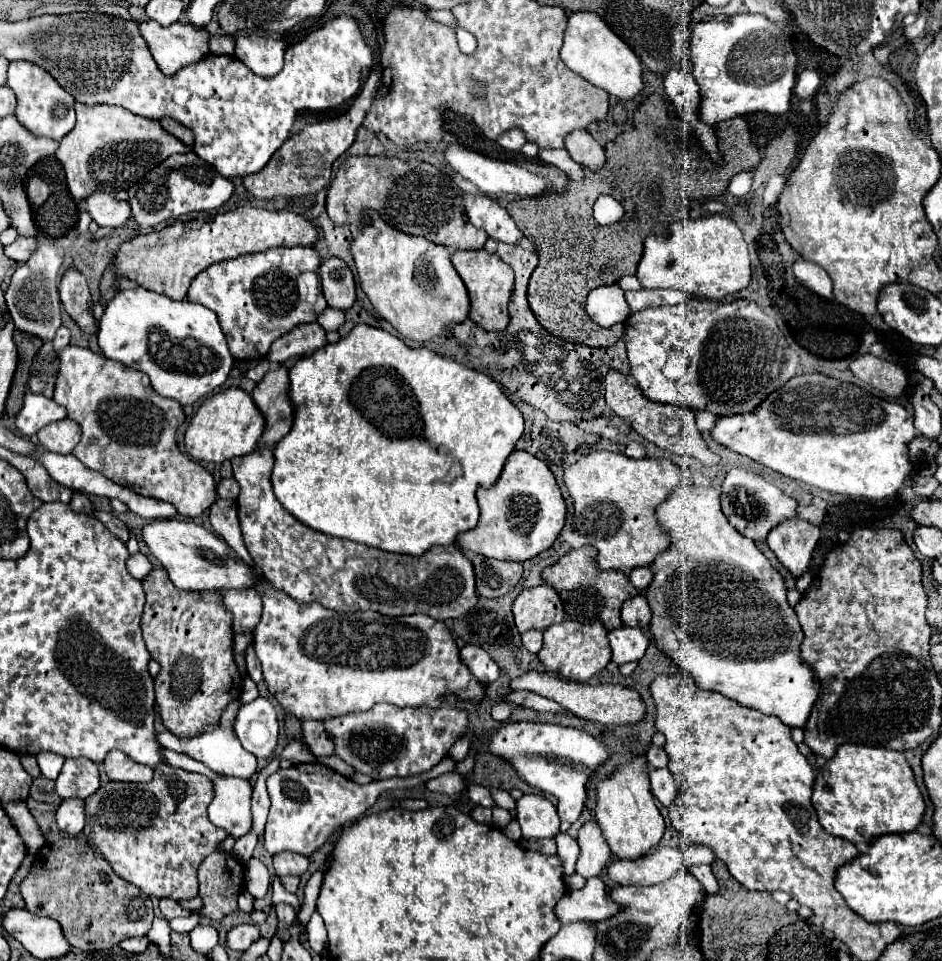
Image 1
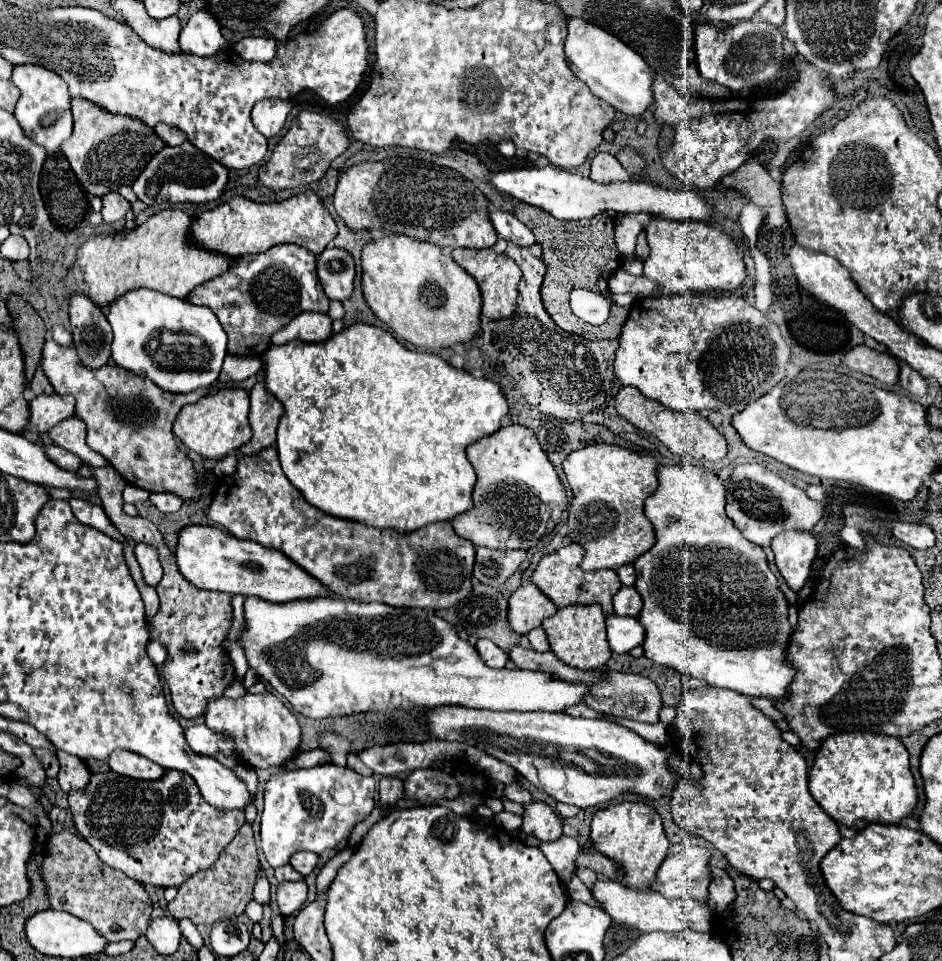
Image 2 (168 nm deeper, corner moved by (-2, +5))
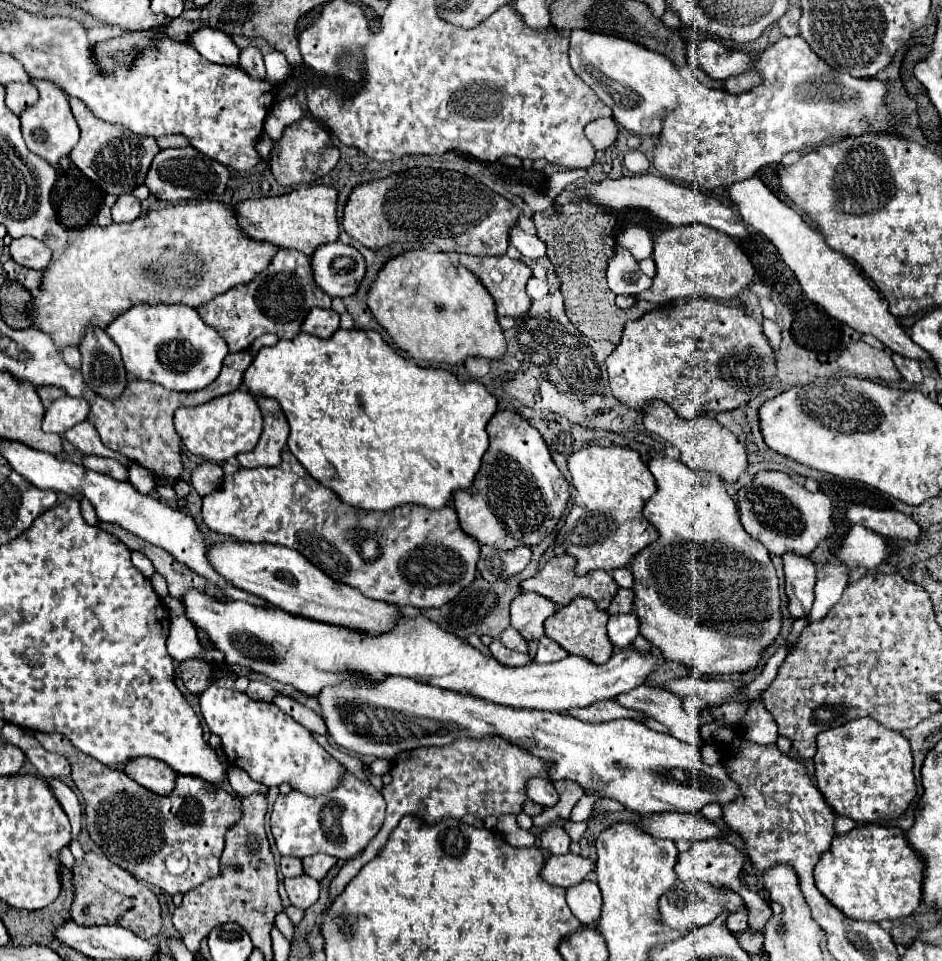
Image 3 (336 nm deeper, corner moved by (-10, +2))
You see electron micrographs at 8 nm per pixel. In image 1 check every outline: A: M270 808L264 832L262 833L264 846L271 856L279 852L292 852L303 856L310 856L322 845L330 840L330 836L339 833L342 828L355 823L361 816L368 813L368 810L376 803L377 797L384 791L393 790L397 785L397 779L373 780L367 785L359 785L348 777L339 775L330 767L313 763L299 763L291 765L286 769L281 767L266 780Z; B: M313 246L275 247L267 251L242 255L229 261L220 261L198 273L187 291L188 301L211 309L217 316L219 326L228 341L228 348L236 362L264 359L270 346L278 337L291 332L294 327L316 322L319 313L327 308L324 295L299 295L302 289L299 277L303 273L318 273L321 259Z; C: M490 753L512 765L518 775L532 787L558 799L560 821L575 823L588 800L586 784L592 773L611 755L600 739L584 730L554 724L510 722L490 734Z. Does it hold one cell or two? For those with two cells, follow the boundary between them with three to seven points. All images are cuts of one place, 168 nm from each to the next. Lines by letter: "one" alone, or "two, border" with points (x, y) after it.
A: one
B: one
C: one

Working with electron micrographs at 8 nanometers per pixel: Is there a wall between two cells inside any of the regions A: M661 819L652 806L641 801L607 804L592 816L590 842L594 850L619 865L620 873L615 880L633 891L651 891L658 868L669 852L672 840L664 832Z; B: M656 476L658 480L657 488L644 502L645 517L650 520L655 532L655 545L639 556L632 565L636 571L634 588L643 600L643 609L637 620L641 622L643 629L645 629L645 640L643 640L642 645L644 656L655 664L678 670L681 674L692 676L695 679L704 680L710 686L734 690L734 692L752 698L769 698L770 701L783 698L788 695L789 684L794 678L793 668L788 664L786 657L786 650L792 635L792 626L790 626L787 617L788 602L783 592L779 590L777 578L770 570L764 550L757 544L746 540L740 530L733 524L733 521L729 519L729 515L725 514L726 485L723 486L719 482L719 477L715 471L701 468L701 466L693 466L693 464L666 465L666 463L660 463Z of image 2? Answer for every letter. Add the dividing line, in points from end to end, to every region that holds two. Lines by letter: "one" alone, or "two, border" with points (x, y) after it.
A: one
B: one

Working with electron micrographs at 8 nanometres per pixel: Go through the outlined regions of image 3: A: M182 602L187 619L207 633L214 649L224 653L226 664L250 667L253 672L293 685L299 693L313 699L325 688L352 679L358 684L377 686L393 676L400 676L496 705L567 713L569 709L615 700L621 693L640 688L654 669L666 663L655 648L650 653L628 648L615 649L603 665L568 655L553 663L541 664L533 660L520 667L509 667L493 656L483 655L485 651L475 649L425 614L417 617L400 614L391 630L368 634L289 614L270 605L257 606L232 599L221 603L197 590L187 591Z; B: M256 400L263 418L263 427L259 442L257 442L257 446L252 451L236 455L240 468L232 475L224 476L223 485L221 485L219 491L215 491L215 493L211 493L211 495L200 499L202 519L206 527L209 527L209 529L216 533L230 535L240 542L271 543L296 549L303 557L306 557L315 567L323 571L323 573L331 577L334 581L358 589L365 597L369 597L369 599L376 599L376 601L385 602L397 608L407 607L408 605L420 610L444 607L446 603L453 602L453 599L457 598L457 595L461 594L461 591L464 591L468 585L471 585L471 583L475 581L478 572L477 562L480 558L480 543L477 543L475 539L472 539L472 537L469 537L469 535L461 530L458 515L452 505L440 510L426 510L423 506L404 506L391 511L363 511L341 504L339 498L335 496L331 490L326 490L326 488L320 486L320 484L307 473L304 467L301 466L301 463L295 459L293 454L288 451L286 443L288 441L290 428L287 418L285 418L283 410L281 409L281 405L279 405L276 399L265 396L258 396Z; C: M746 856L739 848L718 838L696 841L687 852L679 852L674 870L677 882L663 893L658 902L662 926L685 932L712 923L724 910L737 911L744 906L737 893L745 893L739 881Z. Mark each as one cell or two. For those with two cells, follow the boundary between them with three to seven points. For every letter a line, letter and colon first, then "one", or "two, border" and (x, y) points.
A: one
B: two, border (286, 449), (281, 453), (279, 462), (273, 466), (240, 467)
C: two, border (677, 881), (684, 882), (697, 878), (708, 884), (730, 887), (736, 893)

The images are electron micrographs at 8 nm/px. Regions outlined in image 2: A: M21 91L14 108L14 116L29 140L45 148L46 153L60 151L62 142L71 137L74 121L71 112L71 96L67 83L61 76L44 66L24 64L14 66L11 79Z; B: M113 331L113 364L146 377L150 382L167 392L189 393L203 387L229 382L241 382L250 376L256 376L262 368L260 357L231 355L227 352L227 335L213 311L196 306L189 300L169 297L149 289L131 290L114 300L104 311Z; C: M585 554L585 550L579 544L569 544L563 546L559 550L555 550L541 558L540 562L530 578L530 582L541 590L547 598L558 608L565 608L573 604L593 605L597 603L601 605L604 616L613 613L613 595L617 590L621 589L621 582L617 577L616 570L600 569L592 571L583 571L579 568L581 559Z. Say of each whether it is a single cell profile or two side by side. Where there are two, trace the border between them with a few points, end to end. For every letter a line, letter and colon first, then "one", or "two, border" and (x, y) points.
A: one
B: two, border (227, 352), (222, 361), (220, 372), (212, 385)
C: one

